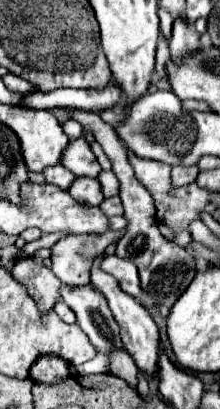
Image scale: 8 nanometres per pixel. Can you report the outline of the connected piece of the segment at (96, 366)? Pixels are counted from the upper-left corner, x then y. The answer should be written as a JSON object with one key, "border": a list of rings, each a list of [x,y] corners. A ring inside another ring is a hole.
{"border":[[[90,285],[86,287],[76,287],[76,289],[70,289],[70,287],[62,287],[62,301],[66,301],[68,307],[72,307],[72,311],[76,313],[76,319],[78,319],[78,325],[80,329],[88,335],[90,343],[94,345],[96,349],[96,357],[84,365],[78,365],[76,367],[76,373],[78,375],[92,375],[92,373],[108,373],[108,363],[110,363],[110,353],[112,349],[122,349],[122,341],[120,341],[120,327],[106,303],[106,299],[102,299],[102,295],[98,295]]]}

